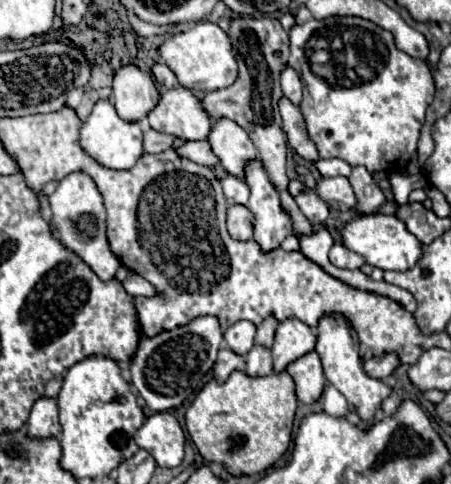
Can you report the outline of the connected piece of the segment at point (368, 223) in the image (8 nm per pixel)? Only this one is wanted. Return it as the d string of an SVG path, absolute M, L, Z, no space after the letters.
M385 214L359 216L357 220L349 222L343 228L343 244L349 250L365 256L367 264L381 270L411 270L423 256L421 242L407 230L405 222L399 220L397 216L385 216Z

